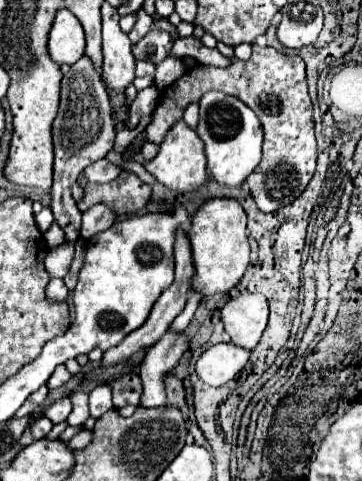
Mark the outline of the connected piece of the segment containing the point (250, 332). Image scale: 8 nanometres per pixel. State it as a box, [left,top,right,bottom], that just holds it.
[222,292,268,350]

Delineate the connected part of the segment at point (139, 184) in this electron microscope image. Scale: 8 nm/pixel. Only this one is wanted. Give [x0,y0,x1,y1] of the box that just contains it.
[76,170,150,216]

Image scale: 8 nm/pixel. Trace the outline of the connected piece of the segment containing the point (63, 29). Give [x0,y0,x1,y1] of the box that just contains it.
[48,8,84,64]

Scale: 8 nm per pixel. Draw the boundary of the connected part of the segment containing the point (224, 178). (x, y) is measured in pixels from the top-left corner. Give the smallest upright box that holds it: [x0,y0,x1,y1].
[196,90,262,186]

